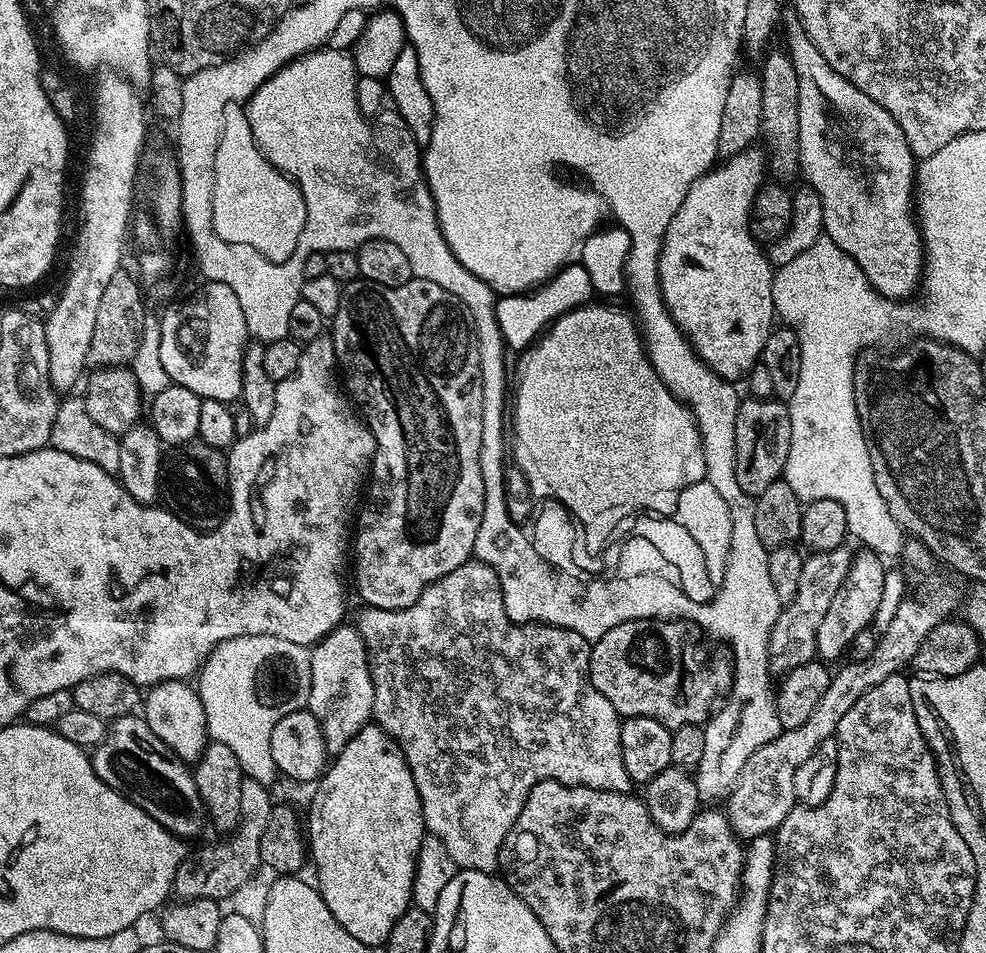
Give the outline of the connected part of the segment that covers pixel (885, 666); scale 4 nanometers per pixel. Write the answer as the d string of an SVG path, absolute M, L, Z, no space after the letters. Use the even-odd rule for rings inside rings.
M932 584L921 596L909 595L894 614L893 621L879 635L876 649L865 661L844 662L837 672L831 673L828 689L822 698L818 698L818 706L814 714L802 726L786 728L781 731L777 740L771 740L766 746L754 750L750 754L750 762L742 770L742 774L732 785L732 791L726 797L726 815L728 825L741 841L750 842L755 836L767 836L775 833L780 824L791 816L798 801L794 794L794 770L814 754L814 750L823 740L835 737L838 722L842 722L842 714L866 694L878 682L897 675L900 668L911 665L916 657L918 646L926 642L926 634L934 630L943 620L949 619L956 608L956 588L952 584Z

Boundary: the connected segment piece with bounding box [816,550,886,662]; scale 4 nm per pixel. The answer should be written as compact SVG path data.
M860 550L852 557L852 568L846 574L846 582L838 586L838 594L834 594L834 602L830 602L830 610L818 625L816 639L816 656L821 661L839 661L847 653L848 647L859 631L867 629L873 623L878 602L882 597L882 586L886 564L875 552Z

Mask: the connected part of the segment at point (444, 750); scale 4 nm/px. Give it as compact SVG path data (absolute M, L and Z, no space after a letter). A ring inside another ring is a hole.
M475 558L466 561L462 566L458 566L458 570L450 570L450 574L426 586L418 602L402 610L365 607L363 611L358 631L364 639L364 645L368 647L368 662L372 665L374 723L387 736L391 736L402 750L418 786L424 827L431 835L440 839L442 846L446 846L446 854L450 854L457 869L469 868L491 873L497 871L502 842L506 834L510 834L514 822L518 822L518 814L522 814L522 806L530 790L538 782L557 780L563 784L582 784L585 788L597 788L603 792L627 792L633 787L630 774L626 774L626 762L622 762L622 717L588 679L588 663L592 653L590 641L582 638L582 634L574 630L559 628L553 624L514 624L504 609L496 571L489 564L483 564Z

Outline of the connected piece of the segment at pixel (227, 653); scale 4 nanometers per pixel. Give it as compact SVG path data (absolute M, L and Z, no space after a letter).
M246 636L222 641L208 655L198 673L198 691L202 710L206 714L209 737L215 743L230 746L230 751L233 752L234 758L238 758L238 766L244 771L247 779L268 786L271 785L271 780L277 779L278 776L274 754L270 754L270 736L264 736L264 740L256 736L256 744L244 744L244 724L252 724L256 732L268 732L268 728L274 728L280 721L280 712L284 714L284 704L276 704L275 707L256 704L252 678L242 682L242 664L236 662L236 658L240 658L240 654L246 654L242 652L242 646L246 644L250 644L246 642Z

